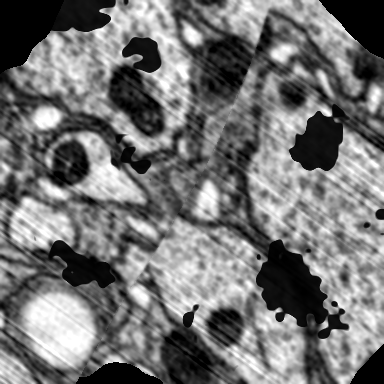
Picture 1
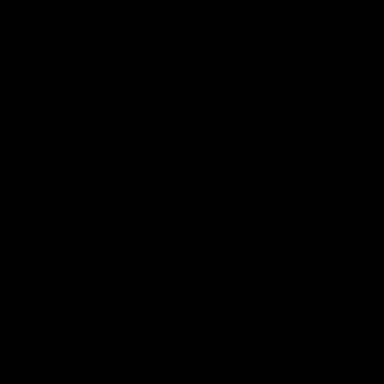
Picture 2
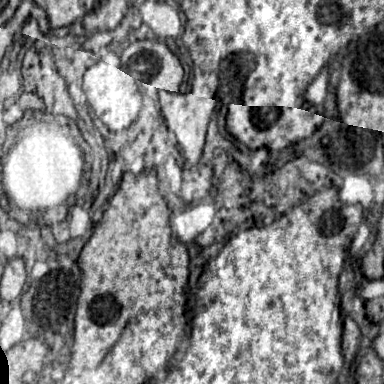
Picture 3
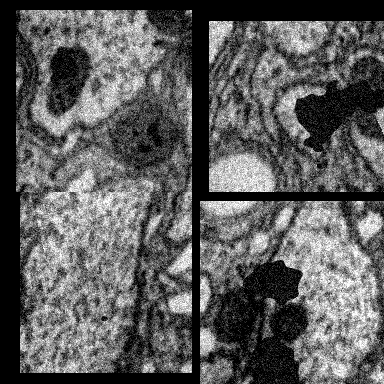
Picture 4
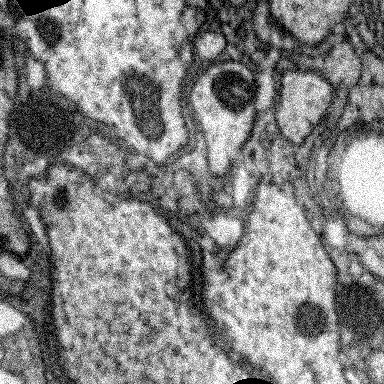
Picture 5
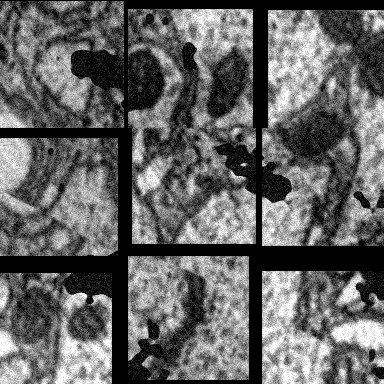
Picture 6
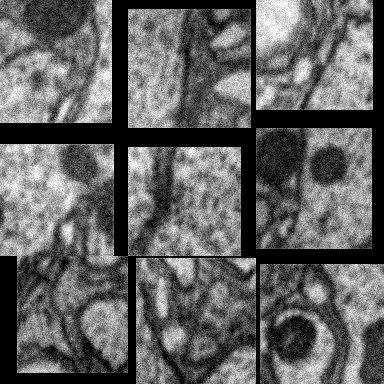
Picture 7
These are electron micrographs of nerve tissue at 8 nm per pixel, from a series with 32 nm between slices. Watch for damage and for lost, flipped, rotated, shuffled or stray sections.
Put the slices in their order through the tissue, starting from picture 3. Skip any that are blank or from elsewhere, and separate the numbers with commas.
3, 1, 5, 7, 4, 6

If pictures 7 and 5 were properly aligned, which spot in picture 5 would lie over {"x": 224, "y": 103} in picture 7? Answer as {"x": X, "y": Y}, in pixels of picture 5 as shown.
{"x": 14, "y": 334}

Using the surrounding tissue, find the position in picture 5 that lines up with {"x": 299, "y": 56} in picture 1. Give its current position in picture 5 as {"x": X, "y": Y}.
{"x": 26, "y": 183}

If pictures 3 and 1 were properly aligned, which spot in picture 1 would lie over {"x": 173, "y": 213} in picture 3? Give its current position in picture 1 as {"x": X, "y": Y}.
{"x": 191, "y": 214}

